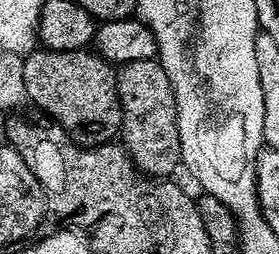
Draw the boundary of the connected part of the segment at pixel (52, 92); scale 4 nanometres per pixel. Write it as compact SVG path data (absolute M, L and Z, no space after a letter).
M36 48L24 58L22 72L26 76L28 102L45 110L47 116L79 144L79 146L102 146L113 141L121 133L124 114L120 111L120 97L116 87L117 71L114 66L91 49L46 50Z

